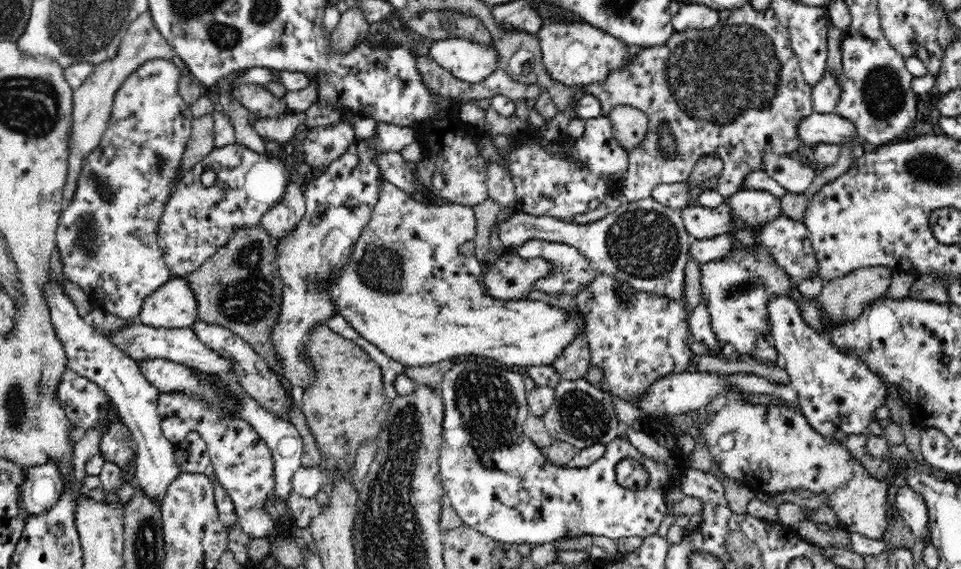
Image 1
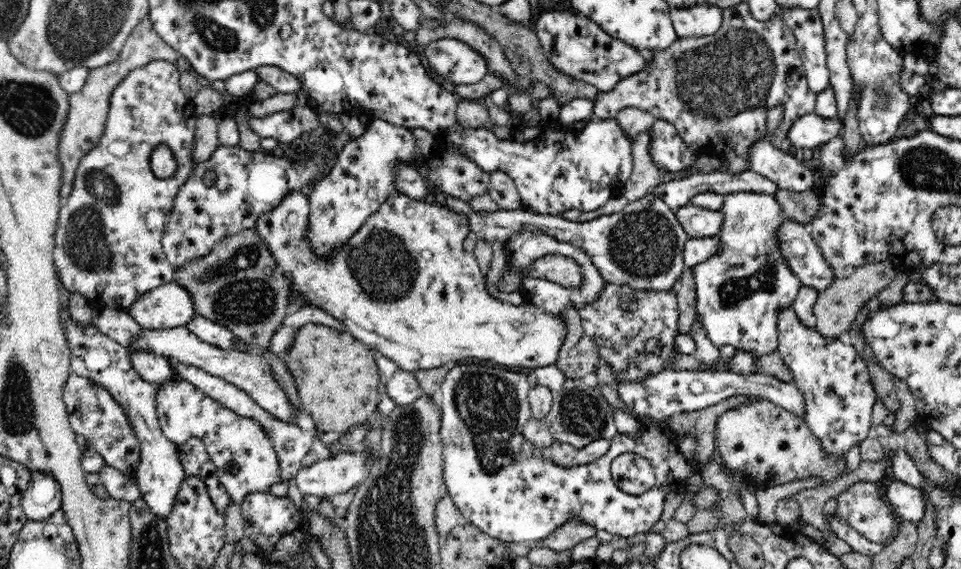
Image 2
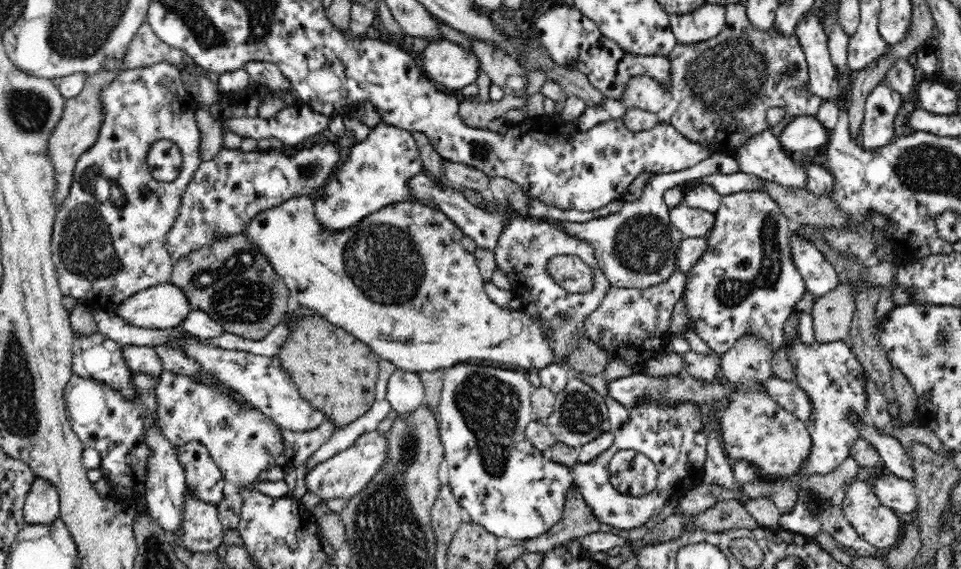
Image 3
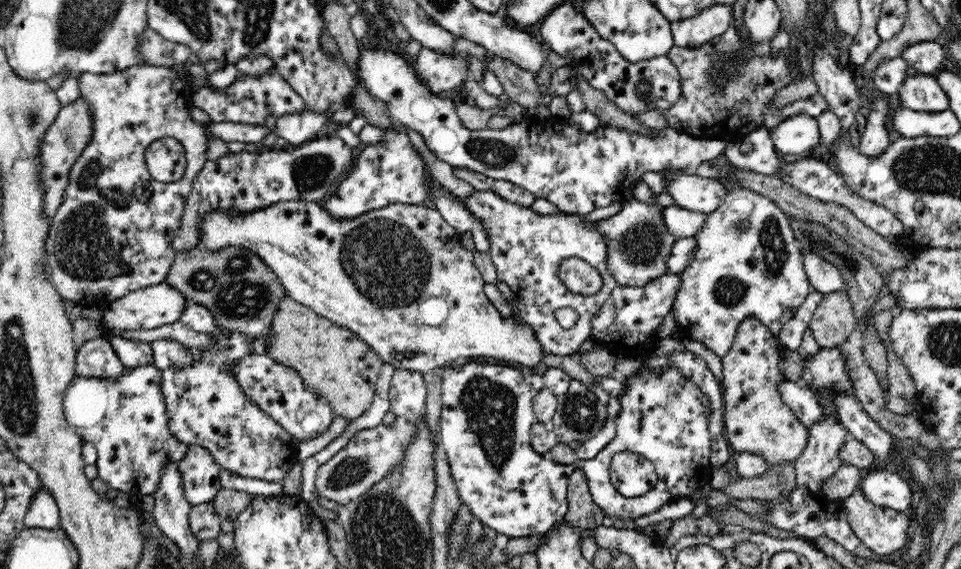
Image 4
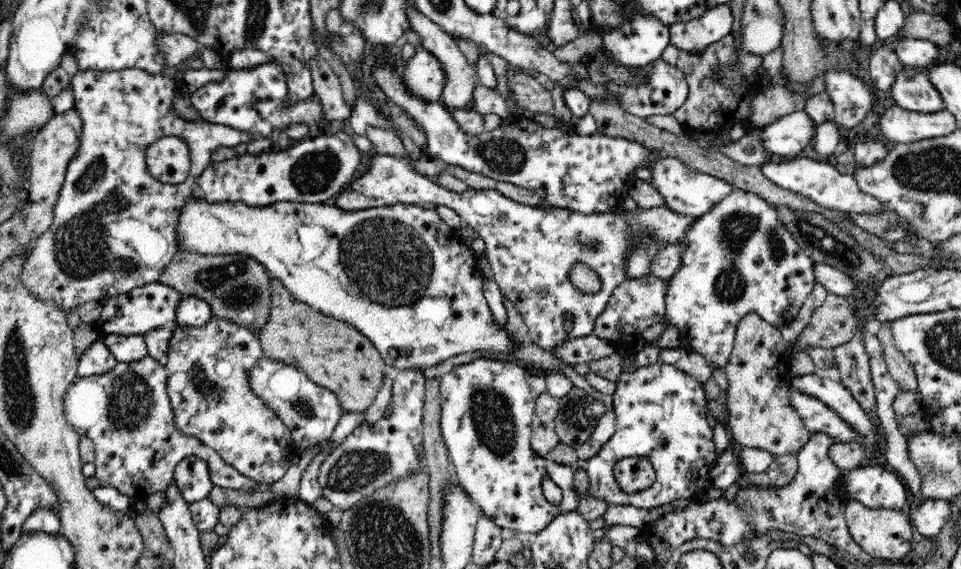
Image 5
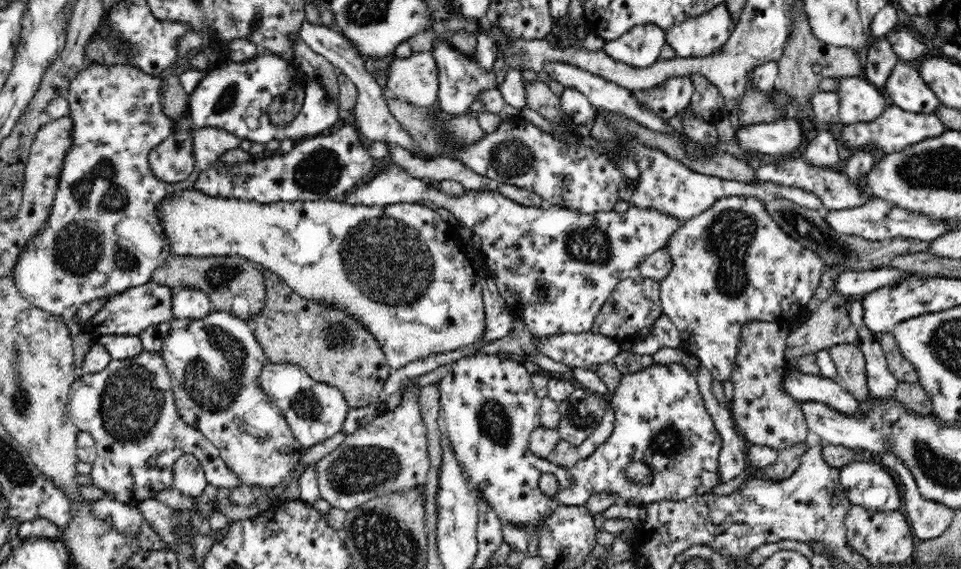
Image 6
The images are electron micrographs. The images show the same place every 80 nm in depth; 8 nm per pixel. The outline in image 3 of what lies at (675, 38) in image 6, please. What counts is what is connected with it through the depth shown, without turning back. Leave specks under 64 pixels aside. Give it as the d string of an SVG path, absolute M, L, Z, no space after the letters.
M704 4L691 14L673 15L669 20L678 44L692 44L720 34L727 23L726 16L725 6Z

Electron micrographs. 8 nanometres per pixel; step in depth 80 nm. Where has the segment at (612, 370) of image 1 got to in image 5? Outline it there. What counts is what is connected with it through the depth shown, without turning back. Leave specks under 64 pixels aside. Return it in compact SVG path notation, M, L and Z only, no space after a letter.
M642 276L642 280L626 280L613 292L604 312L599 314L593 326L593 333L606 339L622 358L632 354L636 343L642 340L640 333L651 324L662 322L665 316L665 298L668 281L654 276Z

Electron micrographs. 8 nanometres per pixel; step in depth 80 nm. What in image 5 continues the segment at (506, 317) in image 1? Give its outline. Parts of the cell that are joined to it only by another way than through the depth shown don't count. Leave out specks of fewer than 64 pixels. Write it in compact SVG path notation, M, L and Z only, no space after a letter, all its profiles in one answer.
M191 196L180 211L176 238L181 251L190 251L207 256L244 254L258 261L267 270L270 278L280 280L283 283L283 286L292 294L293 298L301 300L309 307L324 313L324 315L344 321L358 329L360 333L364 334L364 337L372 342L387 367L394 367L397 370L414 369L424 371L426 368L440 364L450 357L478 350L514 355L514 345L508 339L508 331L506 328L499 328L495 323L490 307L484 297L483 282L485 277L478 266L479 264L476 264L478 254L461 241L456 228L447 226L440 219L435 207L398 203L371 209L347 211L338 208L332 202L284 201L273 202L266 206L248 206L242 202L208 203Z

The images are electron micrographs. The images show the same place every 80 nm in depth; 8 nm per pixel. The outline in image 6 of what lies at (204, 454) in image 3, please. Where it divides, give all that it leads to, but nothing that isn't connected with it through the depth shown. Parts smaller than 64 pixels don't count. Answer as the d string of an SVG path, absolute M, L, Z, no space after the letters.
M183 454L173 466L173 488L186 497L204 494L207 480L200 461L191 454Z

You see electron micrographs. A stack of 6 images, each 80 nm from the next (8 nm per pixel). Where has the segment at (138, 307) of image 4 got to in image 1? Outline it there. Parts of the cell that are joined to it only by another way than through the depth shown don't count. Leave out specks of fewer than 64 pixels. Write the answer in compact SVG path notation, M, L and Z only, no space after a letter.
M173 278L144 298L137 322L162 329L192 328L199 320L195 298L185 278Z

